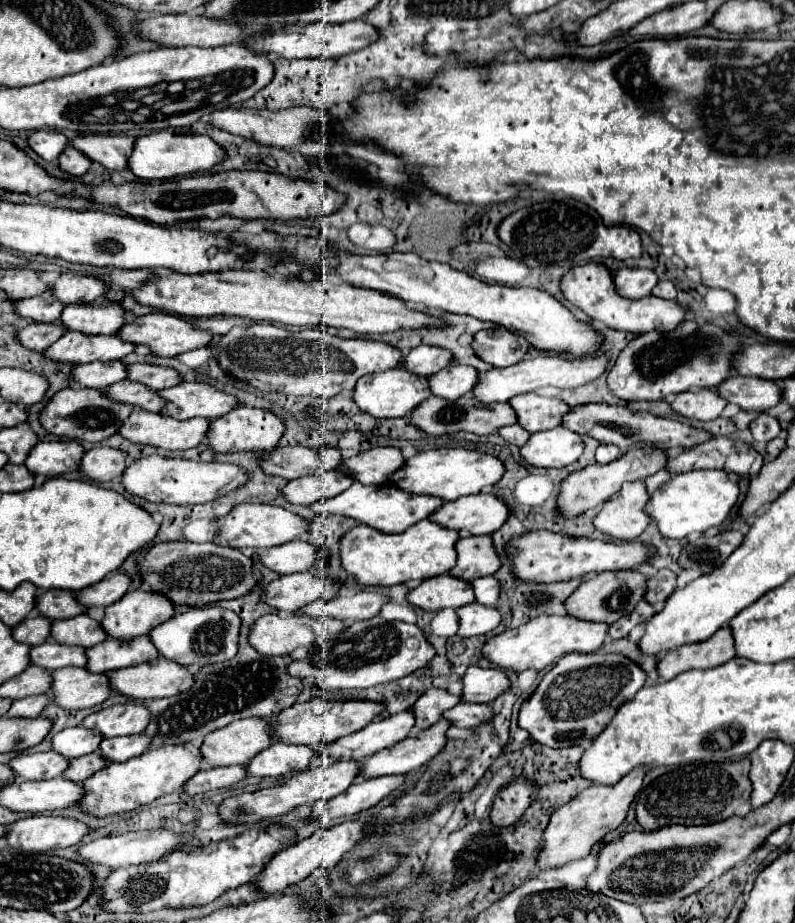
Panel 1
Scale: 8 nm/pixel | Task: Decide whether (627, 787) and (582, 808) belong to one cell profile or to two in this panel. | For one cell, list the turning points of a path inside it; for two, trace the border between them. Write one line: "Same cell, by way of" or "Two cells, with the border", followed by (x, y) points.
Same cell, by way of (610, 792)

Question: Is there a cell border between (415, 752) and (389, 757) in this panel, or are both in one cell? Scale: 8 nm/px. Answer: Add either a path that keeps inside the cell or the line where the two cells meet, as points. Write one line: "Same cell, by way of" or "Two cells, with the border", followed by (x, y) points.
Same cell, by way of (414, 759)

